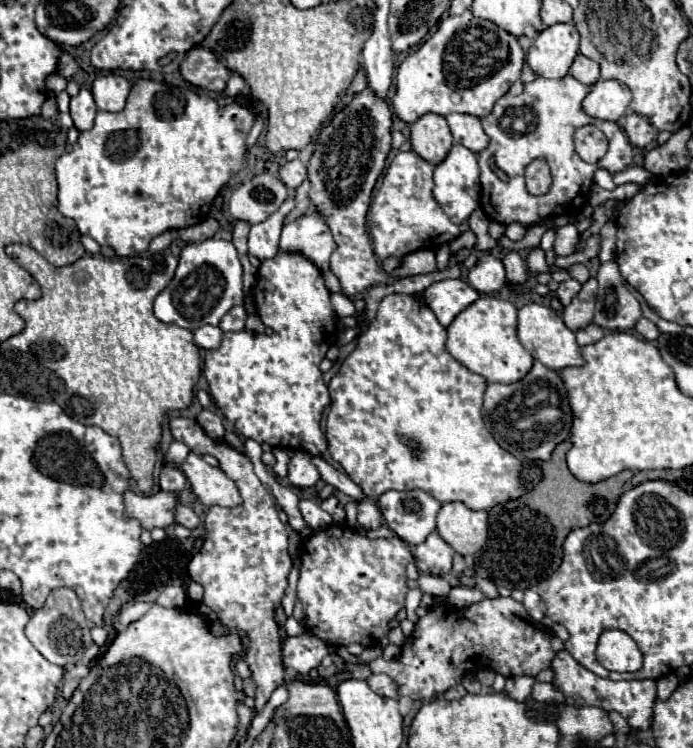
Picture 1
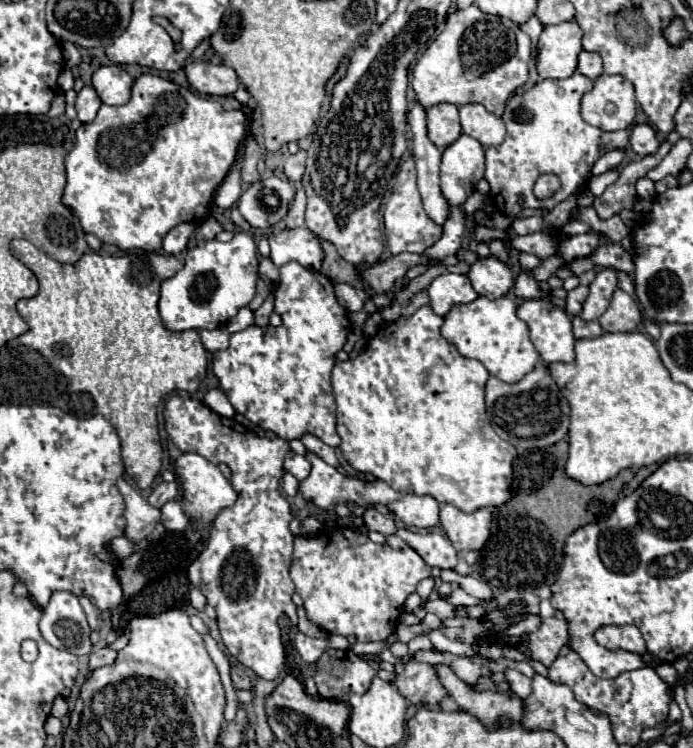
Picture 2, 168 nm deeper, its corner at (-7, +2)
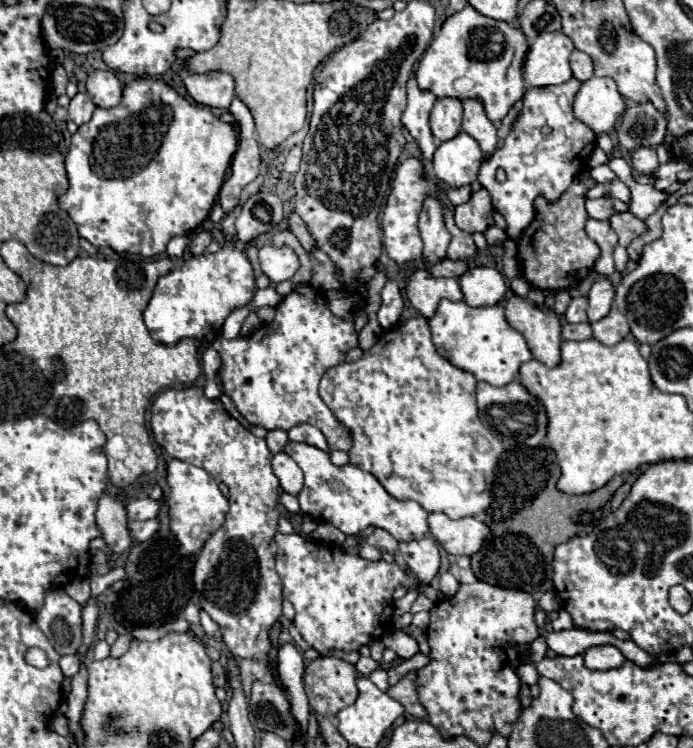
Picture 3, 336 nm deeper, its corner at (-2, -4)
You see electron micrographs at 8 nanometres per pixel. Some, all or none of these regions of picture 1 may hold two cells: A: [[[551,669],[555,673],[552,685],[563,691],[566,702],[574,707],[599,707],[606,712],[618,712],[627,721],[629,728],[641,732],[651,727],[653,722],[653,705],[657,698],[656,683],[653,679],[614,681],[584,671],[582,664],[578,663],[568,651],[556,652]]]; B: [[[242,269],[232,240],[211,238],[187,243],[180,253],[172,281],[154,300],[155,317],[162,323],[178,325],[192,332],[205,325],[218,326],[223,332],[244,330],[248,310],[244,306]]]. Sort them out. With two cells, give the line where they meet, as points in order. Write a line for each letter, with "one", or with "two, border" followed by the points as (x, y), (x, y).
A: one
B: two, border (243, 304), (237, 304), (230, 308), (221, 317), (217, 325)

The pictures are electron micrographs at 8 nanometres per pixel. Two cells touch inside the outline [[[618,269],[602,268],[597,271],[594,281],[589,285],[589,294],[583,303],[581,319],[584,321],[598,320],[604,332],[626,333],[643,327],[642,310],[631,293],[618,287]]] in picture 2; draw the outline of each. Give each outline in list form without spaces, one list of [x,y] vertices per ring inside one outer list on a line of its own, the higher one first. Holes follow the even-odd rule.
[[[602,268],[597,271],[594,281],[589,285],[589,294],[583,303],[581,319],[599,320],[604,315],[611,298],[618,287],[618,269]]]
[[[619,287],[613,293],[608,309],[598,321],[604,332],[626,333],[641,329],[645,320],[636,298]]]

